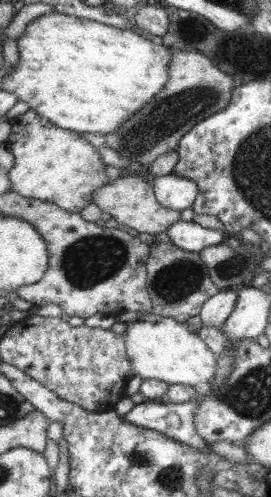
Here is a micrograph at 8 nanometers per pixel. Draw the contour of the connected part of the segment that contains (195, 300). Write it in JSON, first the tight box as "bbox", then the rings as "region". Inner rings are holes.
{"bbox":[147,233,220,323],"region":[[[166,233],[154,235],[150,244],[148,270],[147,289],[153,302],[152,313],[175,318],[175,321],[186,323],[189,317],[199,315],[203,303],[219,293],[220,287],[210,277],[210,268],[203,262],[202,255],[179,249]]]}

